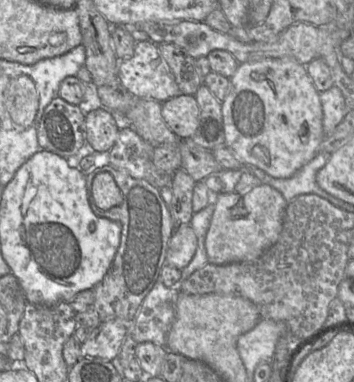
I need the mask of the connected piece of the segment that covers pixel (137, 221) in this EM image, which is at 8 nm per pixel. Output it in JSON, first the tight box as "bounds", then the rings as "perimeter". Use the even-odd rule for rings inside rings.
{"bounds":[86,164,175,322],"perimeter":[[[110,164],[91,170],[86,175],[86,188],[88,201],[95,215],[117,221],[122,226],[120,245],[112,265],[103,280],[93,288],[95,293],[93,308],[101,322],[115,318],[132,322],[166,264],[168,242],[175,231],[169,207],[164,202],[160,189],[145,180],[131,177]],[[102,172],[112,175],[122,194],[121,203],[109,210],[100,209],[92,196],[93,180]]]}

